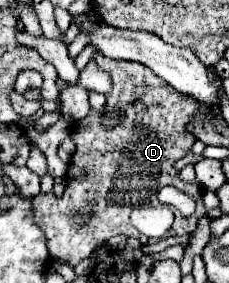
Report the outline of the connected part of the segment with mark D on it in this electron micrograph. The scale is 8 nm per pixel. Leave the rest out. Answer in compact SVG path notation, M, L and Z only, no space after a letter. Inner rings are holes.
M94 55L96 63L110 73L114 81L114 89L106 95L108 103L104 111L90 109L88 117L80 121L74 129L72 139L76 143L76 153L70 161L66 173L66 189L58 197L54 193L40 195L40 201L34 201L34 221L46 231L46 245L50 255L64 257L72 267L78 265L80 259L88 257L94 247L102 241L108 241L114 235L138 237L148 243L148 237L138 233L138 229L130 223L130 213L134 207L160 207L158 191L166 185L174 185L196 201L196 211L190 217L184 217L176 211L176 223L168 231L168 235L188 235L196 229L198 219L206 213L202 203L202 189L178 179L178 169L174 163L182 159L194 143L194 137L186 131L188 121L192 117L210 119L210 111L192 101L188 95L176 93L170 85L150 73L150 69L142 67L142 63L134 61L112 61ZM146 87L168 87L150 91L146 95ZM106 111L122 111L126 117L116 129L106 131L102 127L102 115Z

